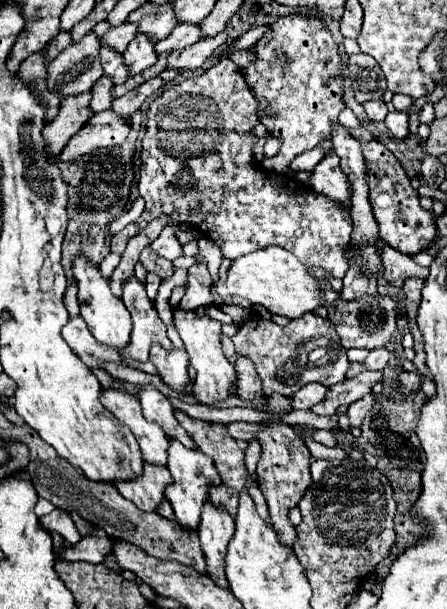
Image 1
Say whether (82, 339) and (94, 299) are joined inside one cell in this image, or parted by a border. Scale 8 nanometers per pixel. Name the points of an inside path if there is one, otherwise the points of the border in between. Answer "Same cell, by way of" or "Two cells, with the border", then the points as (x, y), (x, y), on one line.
Two cells, with the border (80, 314), (97, 341), (120, 352)

